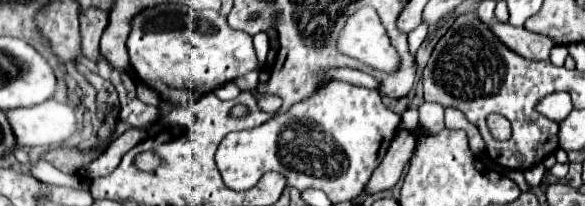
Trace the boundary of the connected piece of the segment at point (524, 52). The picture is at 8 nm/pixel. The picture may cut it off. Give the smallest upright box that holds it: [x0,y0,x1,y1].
[491,23,555,59]

